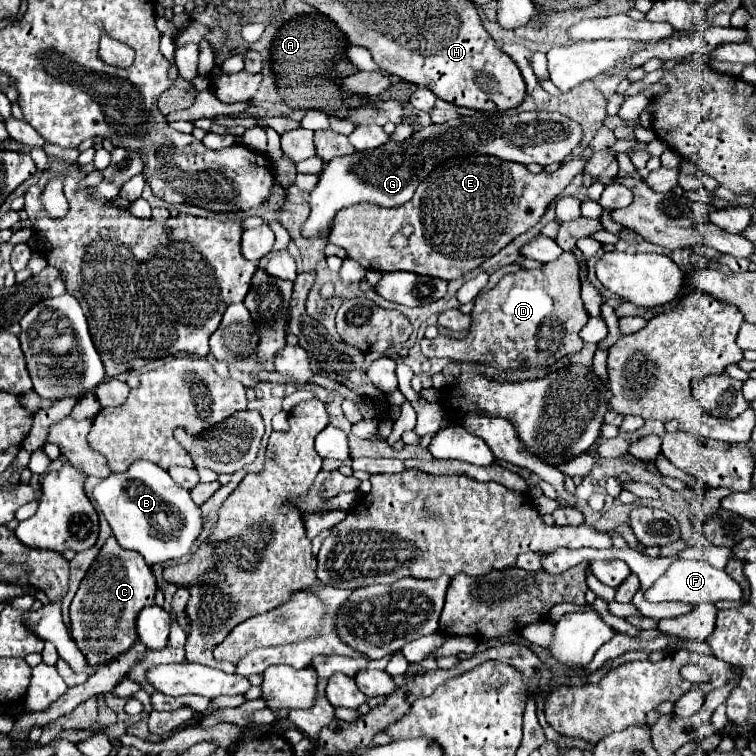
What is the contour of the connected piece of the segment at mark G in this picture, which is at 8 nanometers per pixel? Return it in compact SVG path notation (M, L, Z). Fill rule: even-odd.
M529 111L519 115L507 113L479 113L471 117L457 117L441 125L417 129L405 141L387 141L385 145L369 151L357 151L353 155L335 157L325 165L319 175L319 183L311 191L309 207L311 213L301 227L305 239L327 237L329 227L337 211L357 205L371 203L379 207L401 207L413 199L417 185L445 159L457 155L481 153L493 155L503 161L515 161L521 165L539 163L551 165L561 163L581 141L581 127L561 113L551 111Z

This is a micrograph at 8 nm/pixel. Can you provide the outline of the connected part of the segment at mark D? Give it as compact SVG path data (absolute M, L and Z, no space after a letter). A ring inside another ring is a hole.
M561 253L551 263L545 263L539 269L531 271L515 271L507 273L493 289L479 293L473 301L471 311L471 329L465 339L449 339L449 337L435 337L435 339L421 339L421 353L433 355L433 357L449 357L455 361L479 361L493 365L493 353L495 353L495 365L499 369L517 369L525 365L551 365L557 359L577 353L583 347L583 341L579 337L579 331L589 321L589 315L585 313L583 301L581 301L581 283L577 273L577 259L573 253Z

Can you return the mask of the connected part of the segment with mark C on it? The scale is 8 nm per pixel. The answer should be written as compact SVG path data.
M111 535L101 547L97 559L91 563L89 571L85 573L69 609L71 635L77 647L87 657L89 665L115 659L117 655L133 647L133 643L137 641L137 613L143 607L153 605L155 591L155 575L151 567L145 565L145 559L139 553L121 549L121 545L117 545L117 539Z

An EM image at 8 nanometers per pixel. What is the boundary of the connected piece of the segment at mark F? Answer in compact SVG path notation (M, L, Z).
M677 559L669 565L669 569L653 583L653 587L645 593L645 599L651 603L663 603L663 601L683 601L691 605L701 605L701 603L715 603L721 599L741 599L741 585L725 571L725 569L715 569L707 561L685 561Z

